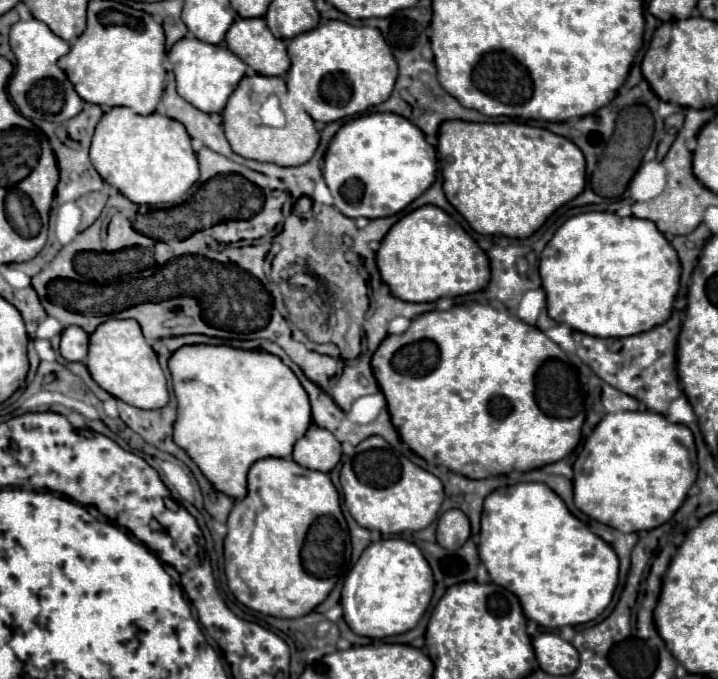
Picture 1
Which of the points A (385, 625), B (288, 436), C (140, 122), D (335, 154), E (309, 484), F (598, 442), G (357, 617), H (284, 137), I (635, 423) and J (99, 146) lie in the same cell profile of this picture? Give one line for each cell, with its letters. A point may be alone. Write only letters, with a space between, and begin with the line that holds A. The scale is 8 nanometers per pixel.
A G
B
C J
D
E
F I
H

